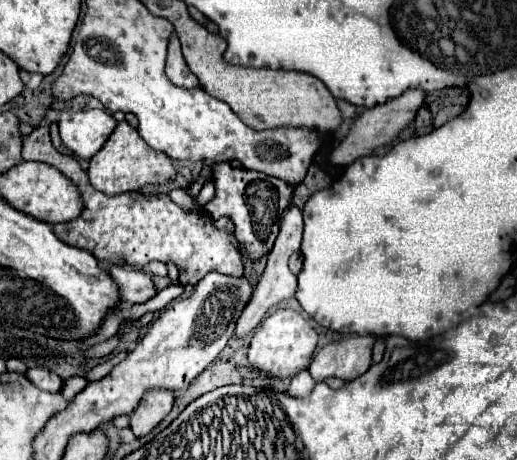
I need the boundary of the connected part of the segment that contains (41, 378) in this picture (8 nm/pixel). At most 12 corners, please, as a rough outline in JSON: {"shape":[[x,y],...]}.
{"shape":[[29,368],[25,376],[39,388],[59,392],[63,380],[45,368]]}

